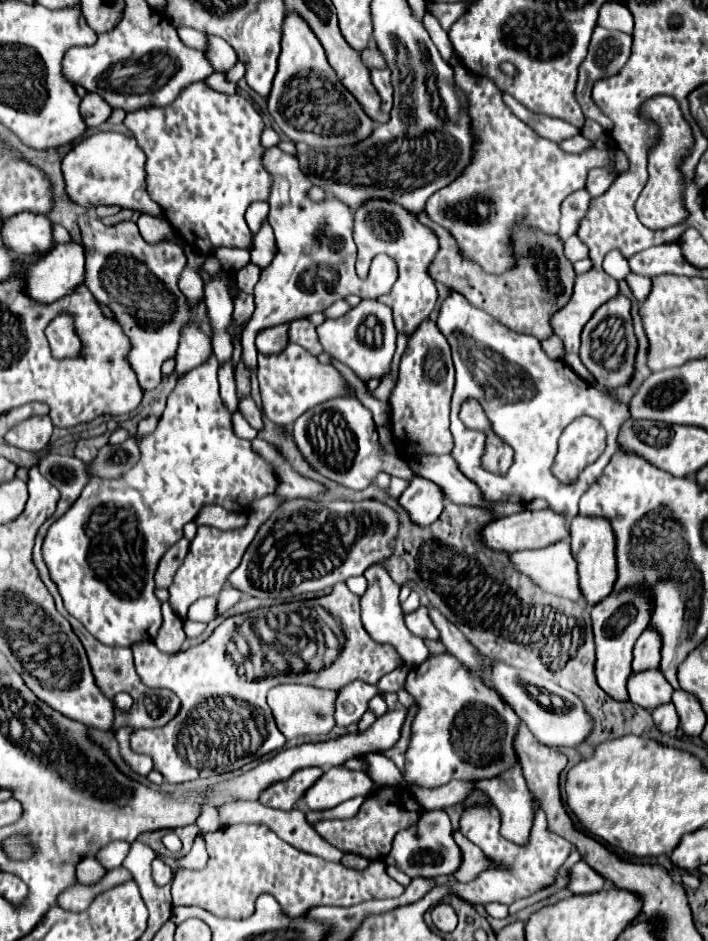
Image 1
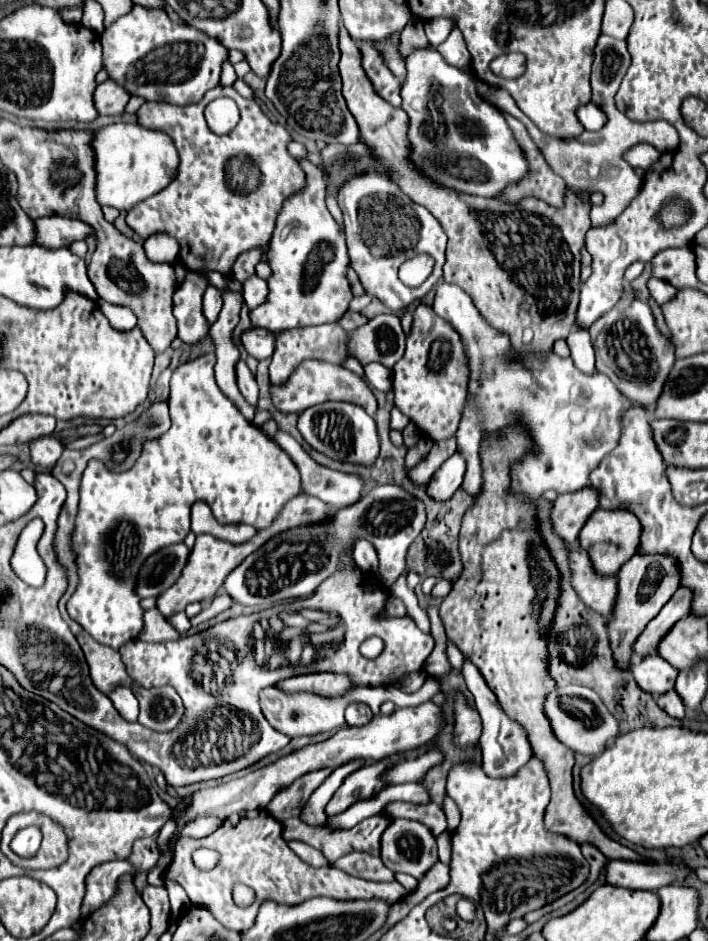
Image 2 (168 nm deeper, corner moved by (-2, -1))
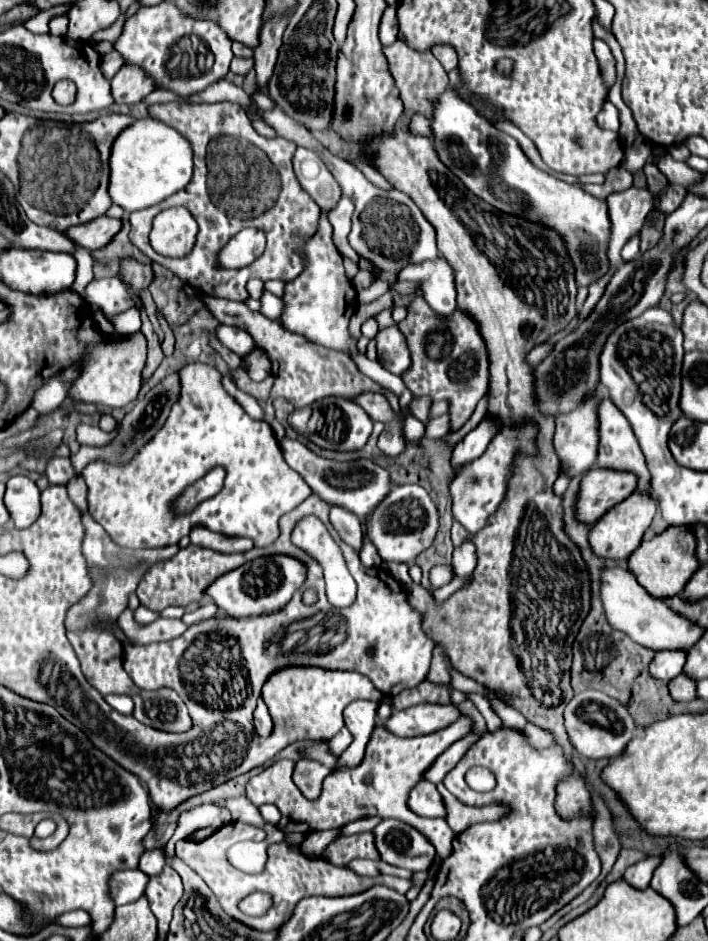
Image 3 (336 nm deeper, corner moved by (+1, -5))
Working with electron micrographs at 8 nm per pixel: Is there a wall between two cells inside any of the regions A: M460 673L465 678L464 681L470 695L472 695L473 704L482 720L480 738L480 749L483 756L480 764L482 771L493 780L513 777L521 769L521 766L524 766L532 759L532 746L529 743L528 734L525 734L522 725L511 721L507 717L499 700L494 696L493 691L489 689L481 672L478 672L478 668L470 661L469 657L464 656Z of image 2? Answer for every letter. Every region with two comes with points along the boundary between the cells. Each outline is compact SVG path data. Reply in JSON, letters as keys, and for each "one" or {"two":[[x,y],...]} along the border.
{"A":"one"}

